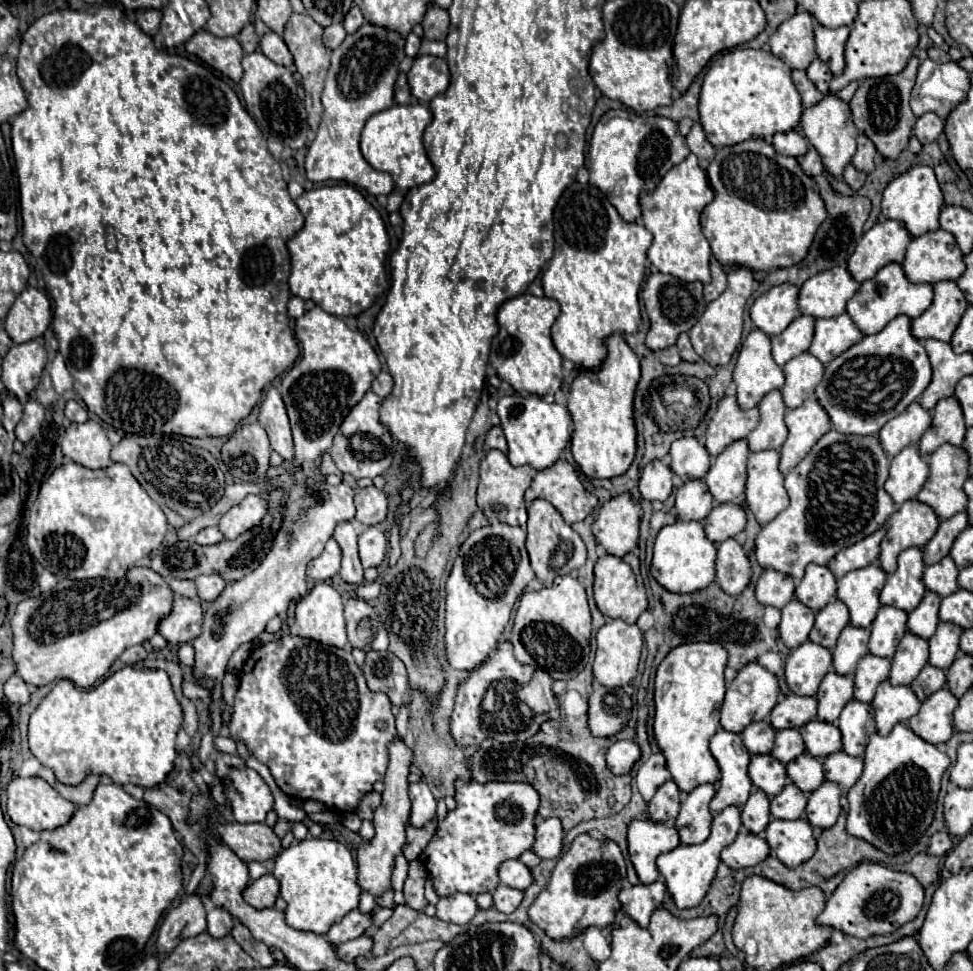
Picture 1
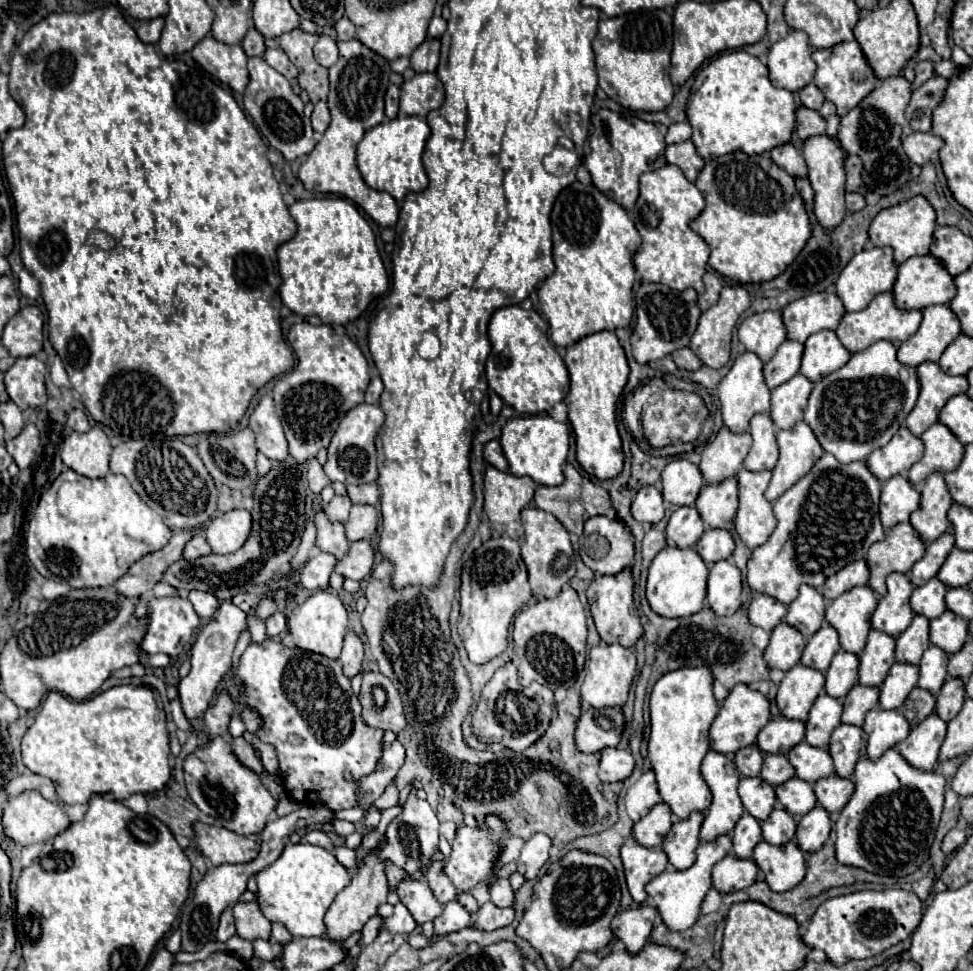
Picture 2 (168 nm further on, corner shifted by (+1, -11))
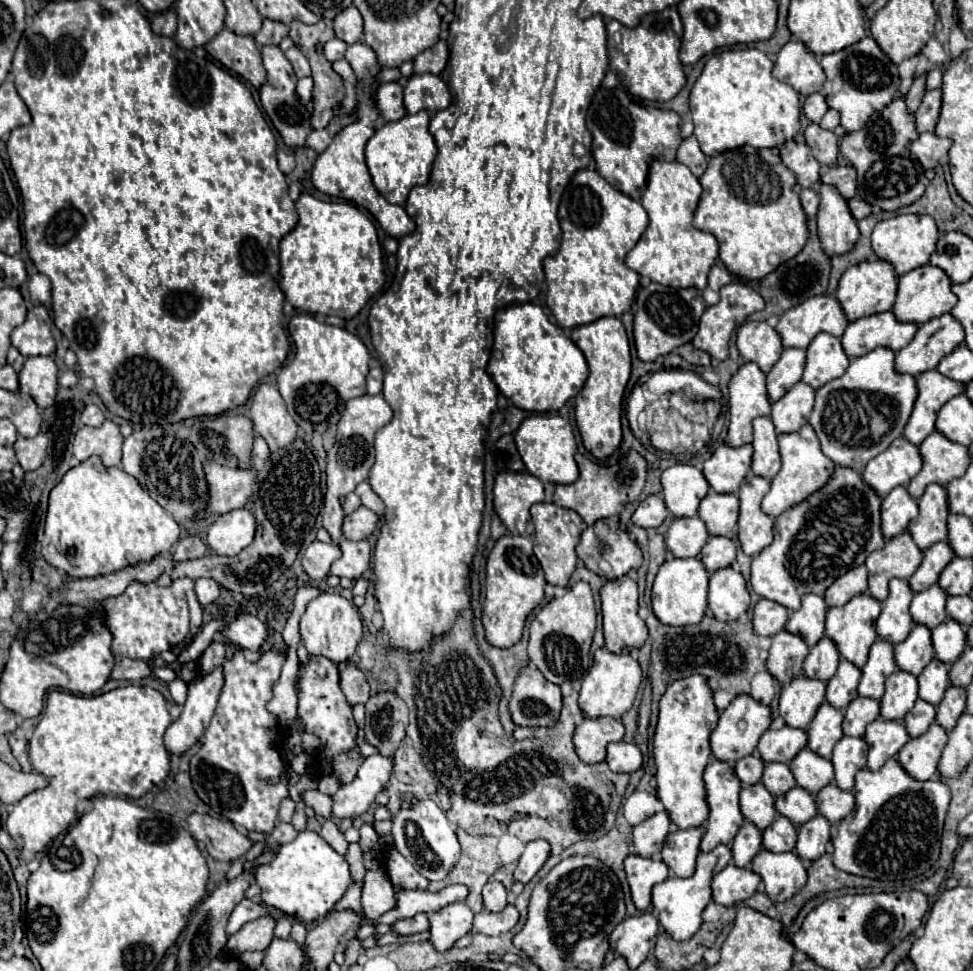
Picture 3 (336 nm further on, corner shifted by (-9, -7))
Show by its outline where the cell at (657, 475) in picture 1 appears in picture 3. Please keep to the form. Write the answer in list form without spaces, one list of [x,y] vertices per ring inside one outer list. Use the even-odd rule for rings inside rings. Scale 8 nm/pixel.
[[[652,494],[644,502],[640,502],[636,512],[632,514],[632,522],[642,528],[650,528],[650,526],[658,528],[666,520],[666,514],[668,514],[668,508],[666,508],[662,496]]]

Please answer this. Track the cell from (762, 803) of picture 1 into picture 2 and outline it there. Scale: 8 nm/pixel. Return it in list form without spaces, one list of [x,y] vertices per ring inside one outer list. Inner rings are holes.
[[[744,814],[736,822],[730,838],[732,838],[732,844],[734,844],[732,850],[734,850],[736,858],[750,858],[752,856],[752,848],[756,848],[756,844],[762,840],[762,832],[760,832],[758,820],[752,820],[752,816]]]

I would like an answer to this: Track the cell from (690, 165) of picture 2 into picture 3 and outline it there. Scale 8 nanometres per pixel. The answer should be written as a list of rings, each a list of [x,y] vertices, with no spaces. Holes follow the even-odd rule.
[[[694,136],[682,140],[682,144],[678,148],[678,154],[676,154],[676,160],[680,164],[688,166],[692,170],[692,174],[698,176],[698,178],[704,174],[704,170],[708,166],[708,160],[706,160],[704,152],[700,150],[700,144],[698,144],[698,140]]]

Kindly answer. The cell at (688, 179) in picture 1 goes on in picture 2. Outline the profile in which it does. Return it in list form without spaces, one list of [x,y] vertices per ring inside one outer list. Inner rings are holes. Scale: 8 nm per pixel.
[[[666,164],[660,170],[644,172],[640,176],[640,198],[636,206],[628,212],[642,236],[642,246],[632,256],[634,268],[642,280],[664,284],[672,290],[694,288],[698,294],[704,292],[702,276],[706,272],[706,262],[710,248],[702,236],[698,236],[688,224],[704,208],[704,198],[700,190],[686,180],[680,168]]]

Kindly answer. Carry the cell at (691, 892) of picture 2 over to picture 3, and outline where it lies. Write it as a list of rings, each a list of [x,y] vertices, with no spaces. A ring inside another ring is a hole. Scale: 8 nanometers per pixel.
[[[718,844],[710,852],[700,852],[698,854],[698,864],[696,872],[690,878],[666,878],[664,882],[656,884],[652,890],[652,906],[658,914],[660,924],[664,930],[674,938],[674,940],[688,940],[694,932],[698,932],[702,924],[702,910],[712,898],[712,878],[732,862],[732,852],[728,844]]]

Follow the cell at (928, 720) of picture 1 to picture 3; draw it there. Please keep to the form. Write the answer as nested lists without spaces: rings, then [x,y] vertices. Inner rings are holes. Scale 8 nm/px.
[[[934,722],[926,734],[906,742],[906,746],[898,754],[898,762],[916,780],[930,780],[938,772],[938,760],[946,742],[946,730],[938,722]]]

